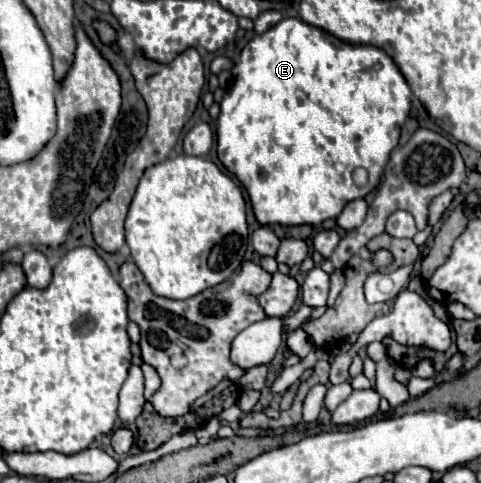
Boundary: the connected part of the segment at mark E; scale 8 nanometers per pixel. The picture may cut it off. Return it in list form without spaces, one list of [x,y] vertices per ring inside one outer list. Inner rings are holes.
[[[288,17],[288,19],[282,19],[278,25],[274,25],[272,29],[268,29],[266,33],[256,35],[242,49],[240,59],[236,61],[236,65],[232,69],[232,85],[220,103],[220,115],[218,115],[218,129],[216,129],[218,159],[246,187],[246,191],[250,195],[252,211],[260,225],[286,225],[286,227],[288,225],[320,225],[324,219],[336,219],[346,203],[350,203],[354,199],[362,199],[376,189],[376,185],[380,183],[382,171],[390,159],[390,151],[398,145],[400,129],[410,113],[410,103],[412,103],[412,91],[406,83],[406,77],[382,49],[370,47],[370,45],[344,43],[344,41],[336,39],[334,35],[304,23],[302,19]],[[356,167],[364,167],[370,173],[368,185],[364,185],[364,187],[354,185],[352,173]]]

